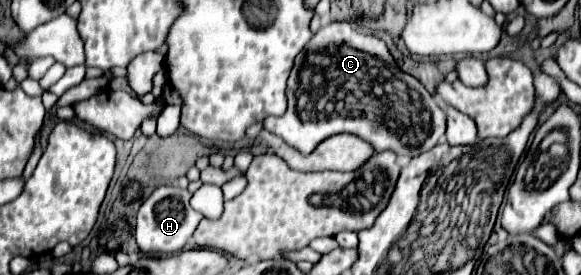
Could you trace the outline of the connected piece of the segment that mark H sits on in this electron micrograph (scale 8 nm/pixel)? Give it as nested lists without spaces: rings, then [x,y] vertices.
[[[161,186],[157,188],[139,208],[137,212],[137,228],[135,228],[135,240],[143,254],[173,254],[183,250],[183,246],[193,236],[199,220],[203,218],[199,212],[195,212],[189,204],[189,190],[181,190],[175,186]]]

